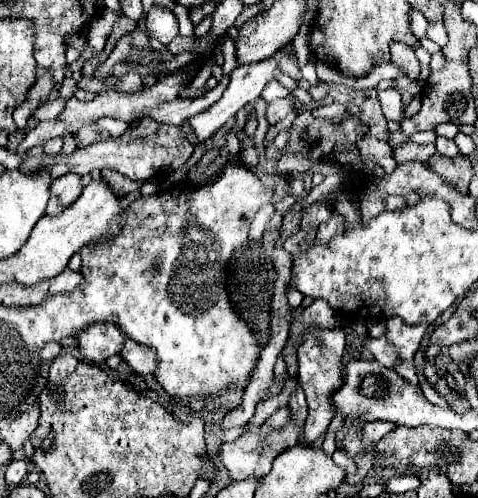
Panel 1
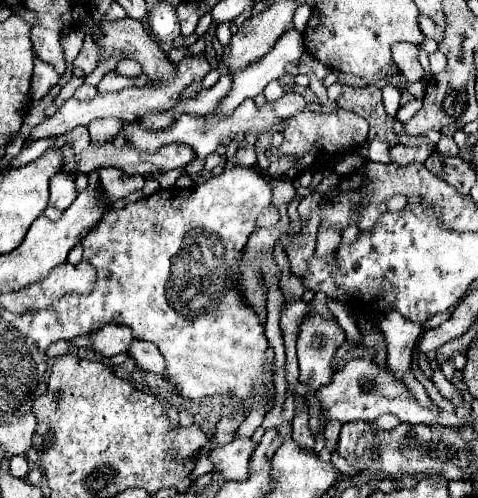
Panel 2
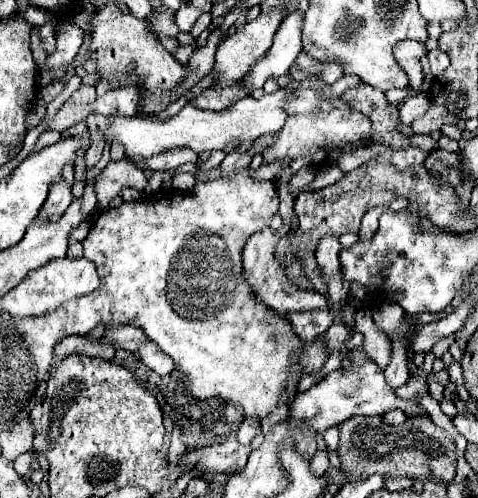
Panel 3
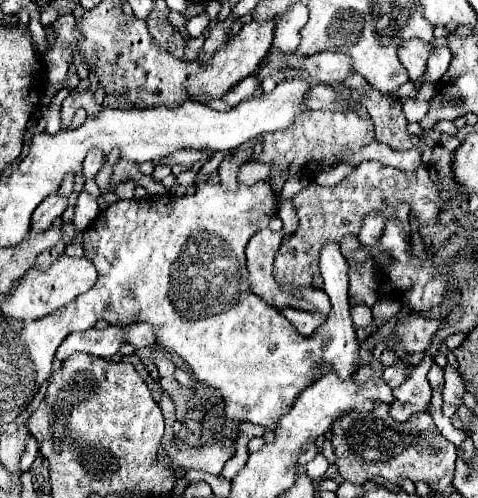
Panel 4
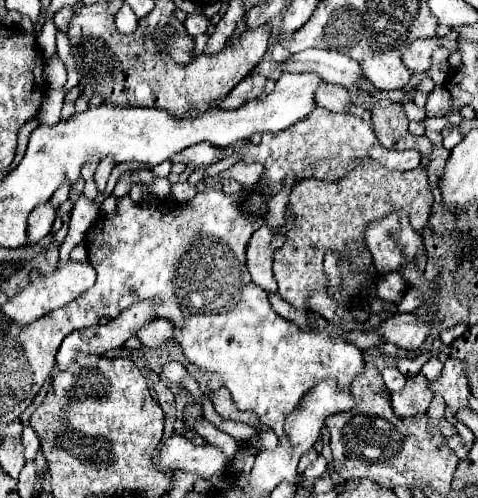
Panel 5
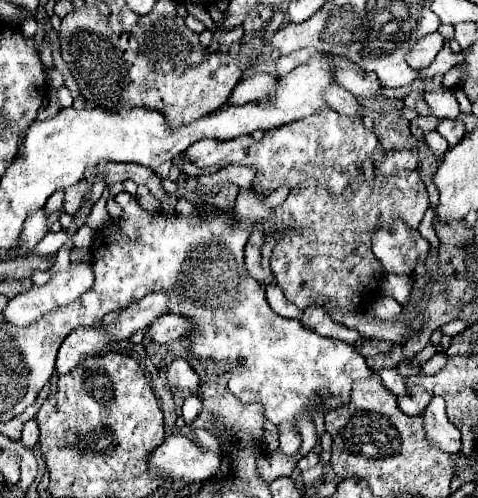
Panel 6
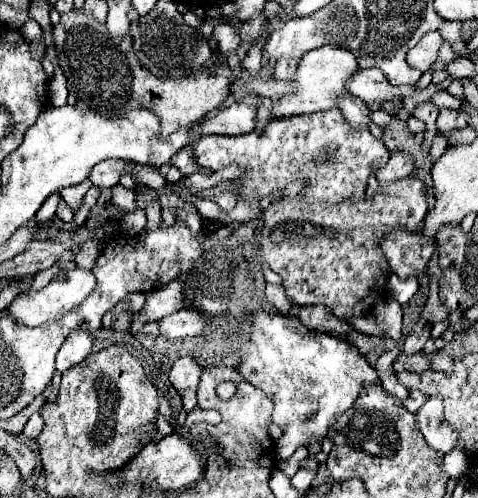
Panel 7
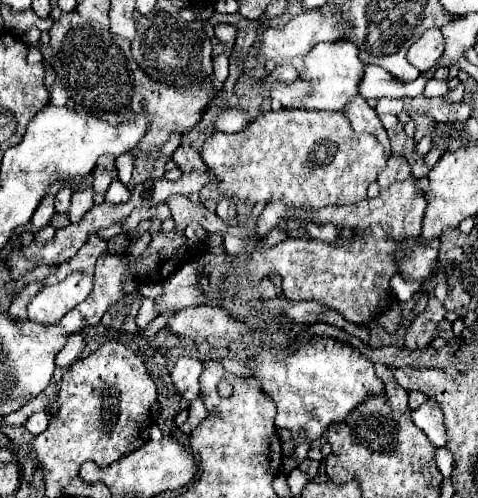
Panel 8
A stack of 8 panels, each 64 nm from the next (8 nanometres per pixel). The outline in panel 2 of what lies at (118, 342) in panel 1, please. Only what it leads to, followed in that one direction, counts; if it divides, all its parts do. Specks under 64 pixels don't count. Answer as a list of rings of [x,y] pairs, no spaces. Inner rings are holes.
[[[106,324],[106,326],[98,328],[98,332],[92,334],[90,350],[94,352],[96,358],[110,358],[120,352],[126,352],[132,340],[134,340],[134,336],[126,326]]]

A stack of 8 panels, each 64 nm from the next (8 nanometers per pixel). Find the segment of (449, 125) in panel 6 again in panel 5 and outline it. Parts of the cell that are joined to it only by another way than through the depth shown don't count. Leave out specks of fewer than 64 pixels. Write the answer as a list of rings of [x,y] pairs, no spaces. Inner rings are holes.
[[[452,126],[450,130],[442,130],[442,138],[444,138],[444,148],[446,150],[452,150],[462,140],[458,126]]]

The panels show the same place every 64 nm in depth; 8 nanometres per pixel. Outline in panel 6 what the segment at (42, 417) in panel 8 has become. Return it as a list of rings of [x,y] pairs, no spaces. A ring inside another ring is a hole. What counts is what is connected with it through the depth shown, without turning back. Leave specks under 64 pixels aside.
[[[28,420],[28,422],[24,424],[20,442],[22,442],[24,446],[28,446],[28,450],[34,450],[34,446],[38,444],[38,424],[36,424],[36,420]]]

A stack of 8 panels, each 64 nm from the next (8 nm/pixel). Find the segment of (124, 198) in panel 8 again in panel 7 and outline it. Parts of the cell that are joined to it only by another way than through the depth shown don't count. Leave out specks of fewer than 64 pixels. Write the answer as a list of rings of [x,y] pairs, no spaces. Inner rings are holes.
[[[114,186],[112,188],[112,200],[110,200],[114,206],[120,206],[124,212],[136,212],[138,206],[136,206],[136,194],[134,190],[126,190],[124,186]]]

